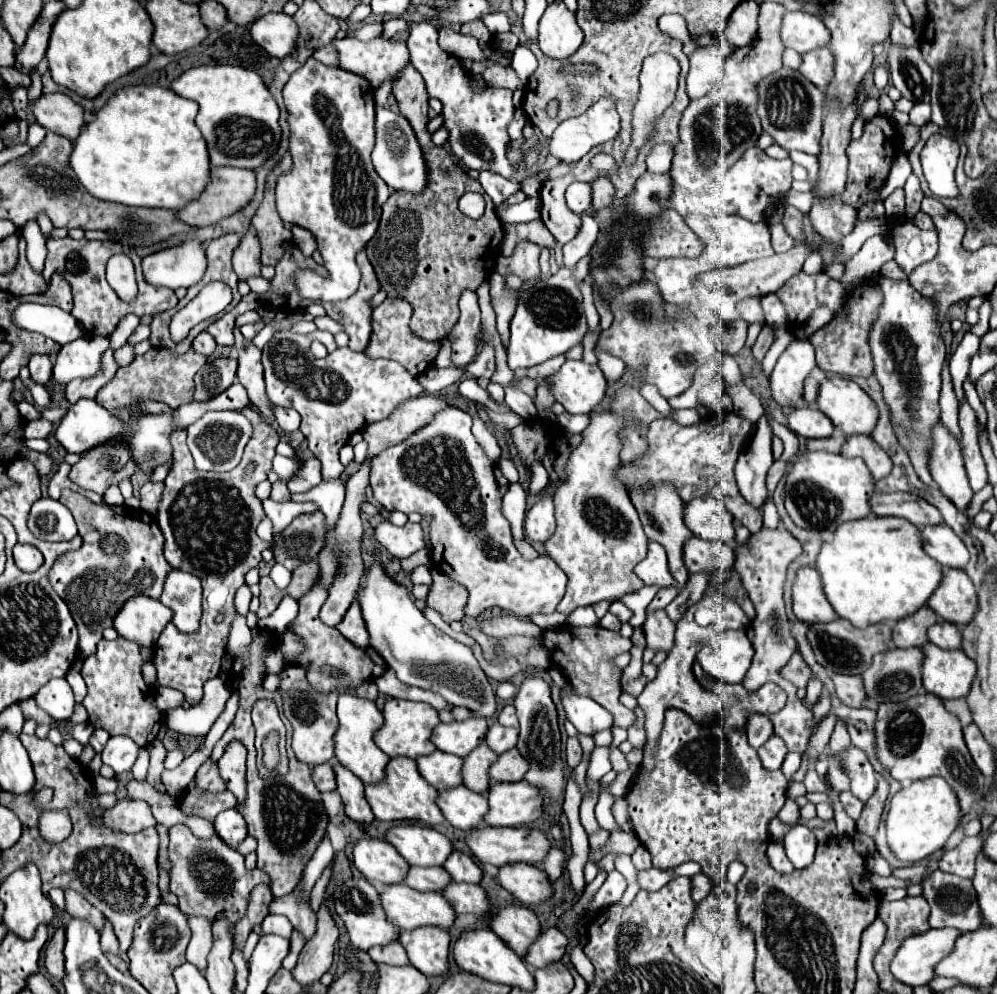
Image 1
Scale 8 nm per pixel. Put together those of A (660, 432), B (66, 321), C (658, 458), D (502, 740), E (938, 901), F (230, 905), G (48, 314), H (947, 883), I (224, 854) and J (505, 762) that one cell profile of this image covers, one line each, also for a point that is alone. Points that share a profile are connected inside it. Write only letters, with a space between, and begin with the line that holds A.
A C
B G
D
E H
F I
J

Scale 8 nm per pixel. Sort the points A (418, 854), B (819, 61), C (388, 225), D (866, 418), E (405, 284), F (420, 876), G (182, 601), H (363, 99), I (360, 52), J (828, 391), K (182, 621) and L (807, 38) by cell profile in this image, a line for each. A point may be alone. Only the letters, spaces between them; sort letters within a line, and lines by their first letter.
A
B
C E
D J
F
G K
H
I
L

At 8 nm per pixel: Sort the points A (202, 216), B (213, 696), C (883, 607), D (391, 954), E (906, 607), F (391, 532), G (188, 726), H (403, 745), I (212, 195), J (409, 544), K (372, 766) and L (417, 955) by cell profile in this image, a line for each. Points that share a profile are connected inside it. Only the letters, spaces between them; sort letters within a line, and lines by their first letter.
A I
B G
C E
D
F J
H
K
L

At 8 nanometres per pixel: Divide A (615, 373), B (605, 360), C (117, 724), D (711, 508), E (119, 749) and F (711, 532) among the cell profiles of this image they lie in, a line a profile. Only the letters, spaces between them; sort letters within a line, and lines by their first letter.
A B
C
D F
E

